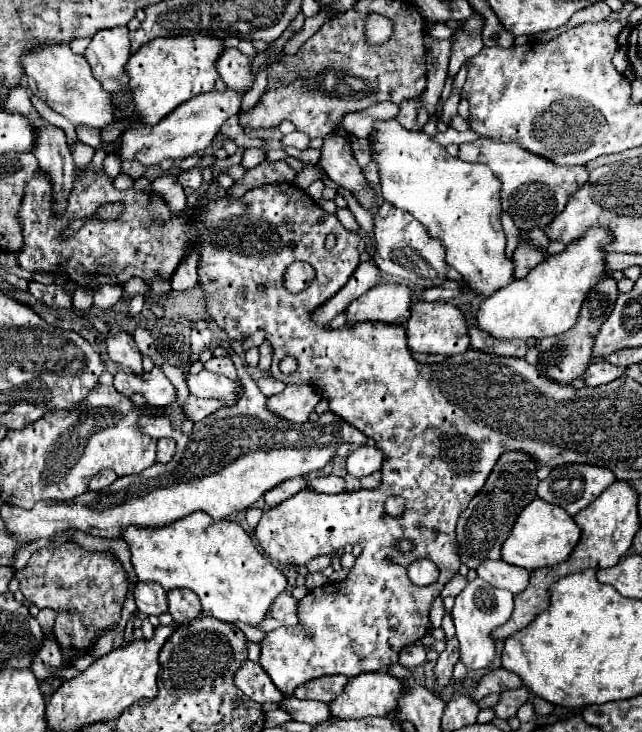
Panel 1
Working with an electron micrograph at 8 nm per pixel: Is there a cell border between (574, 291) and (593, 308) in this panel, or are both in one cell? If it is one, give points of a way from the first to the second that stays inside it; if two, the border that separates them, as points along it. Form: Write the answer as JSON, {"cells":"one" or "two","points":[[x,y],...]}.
{"cells":"two","points":[[538,341],[549,336],[558,336],[568,332],[577,322],[589,292],[592,292],[592,289],[601,283],[601,280],[611,277]]}

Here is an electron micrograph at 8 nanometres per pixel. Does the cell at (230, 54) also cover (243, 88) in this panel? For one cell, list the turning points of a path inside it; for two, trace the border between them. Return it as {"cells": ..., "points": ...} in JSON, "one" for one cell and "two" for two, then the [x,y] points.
{"cells":"one","points":[[223,66]]}

